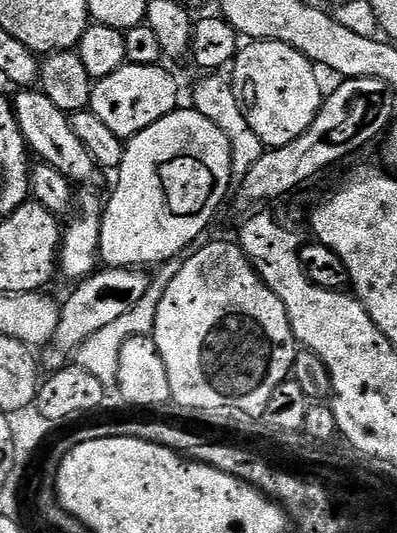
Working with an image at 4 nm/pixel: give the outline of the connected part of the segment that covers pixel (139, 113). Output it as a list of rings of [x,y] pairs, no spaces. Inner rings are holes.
[[[123,64],[116,74],[108,74],[108,78],[97,81],[92,90],[89,111],[96,114],[112,130],[112,134],[129,138],[144,130],[152,123],[179,107],[178,84],[165,72],[165,67],[153,64],[152,66],[136,66],[135,64]]]

